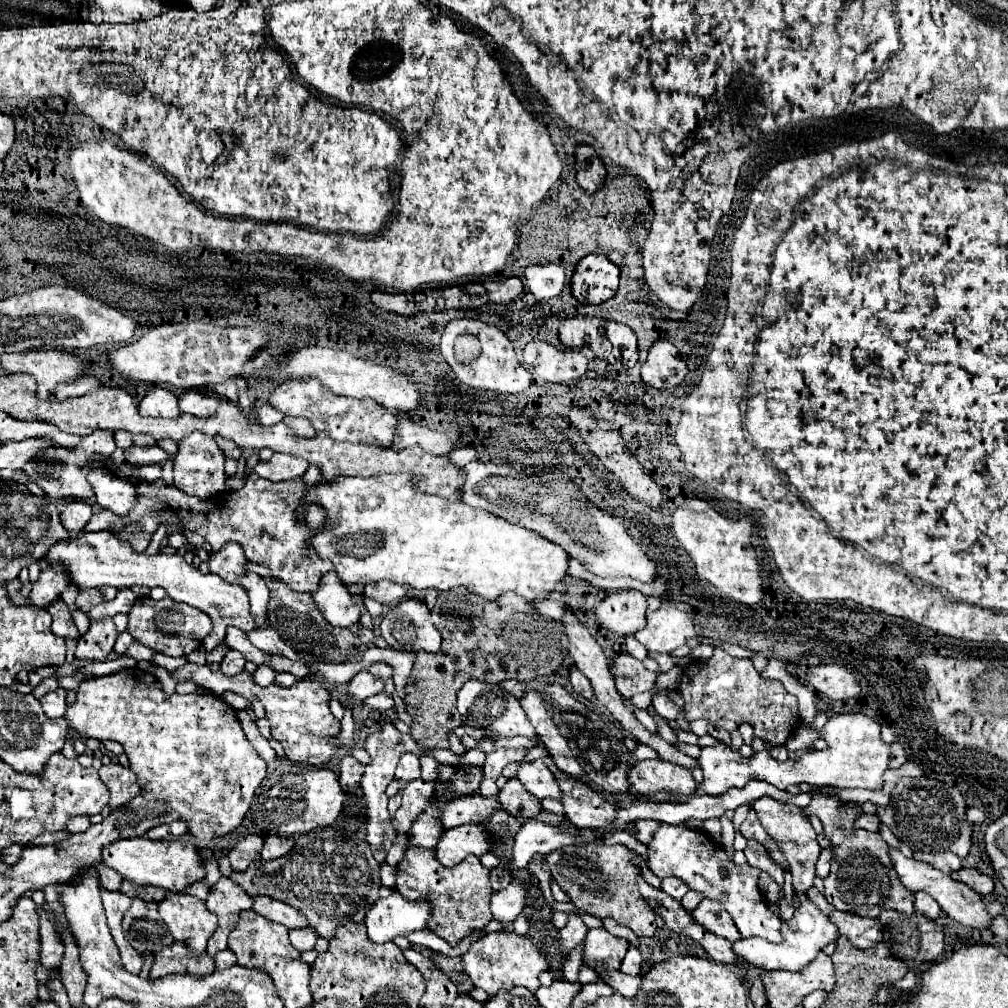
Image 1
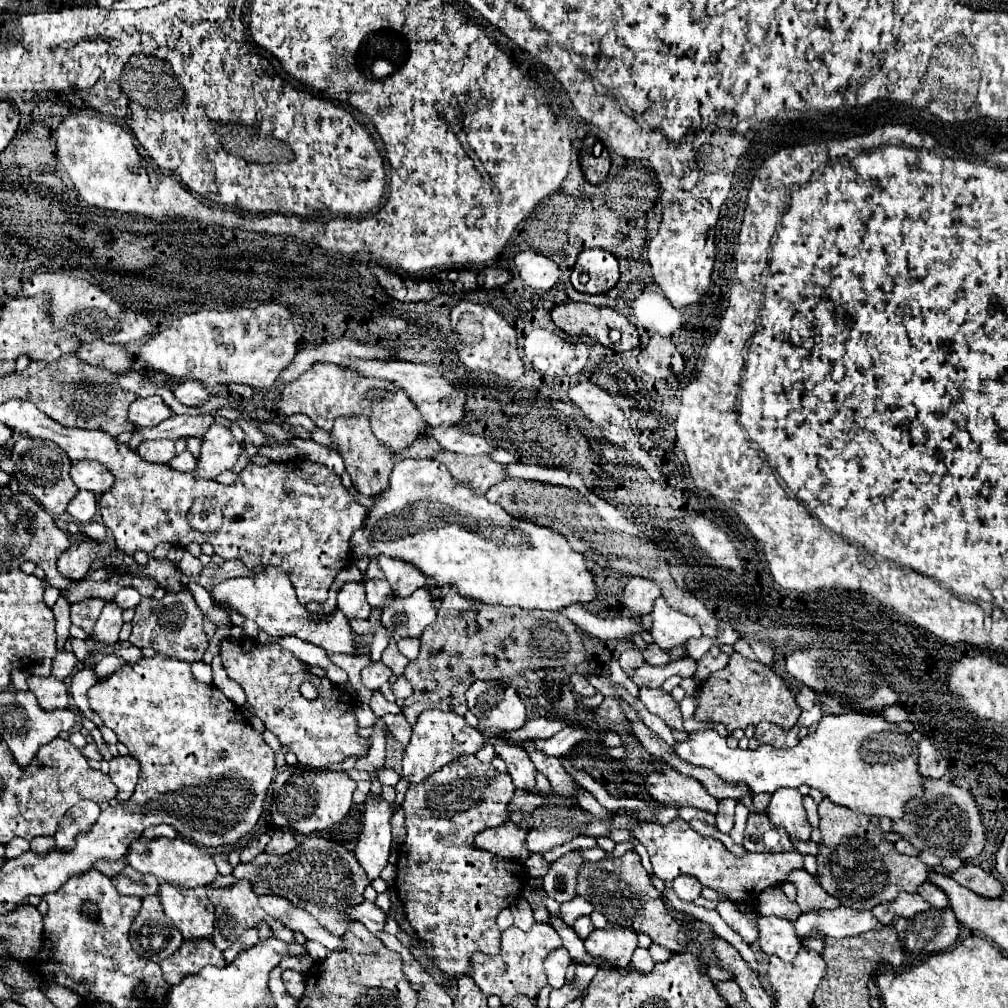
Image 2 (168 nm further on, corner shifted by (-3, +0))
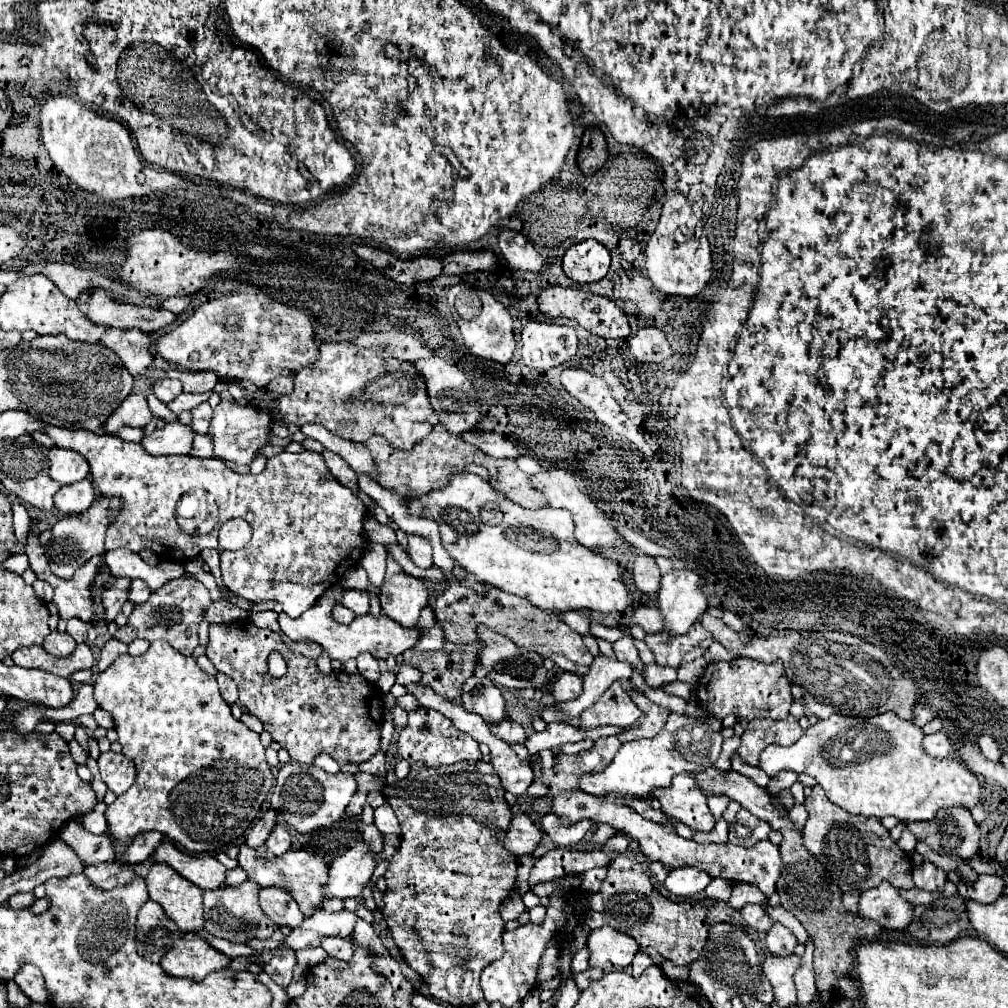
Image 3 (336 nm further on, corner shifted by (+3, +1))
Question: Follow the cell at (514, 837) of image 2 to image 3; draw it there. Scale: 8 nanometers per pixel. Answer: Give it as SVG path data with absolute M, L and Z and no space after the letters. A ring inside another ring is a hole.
M516 814L510 824L510 830L506 832L504 844L514 856L526 856L536 850L542 840L542 834L542 828L534 824L526 814Z

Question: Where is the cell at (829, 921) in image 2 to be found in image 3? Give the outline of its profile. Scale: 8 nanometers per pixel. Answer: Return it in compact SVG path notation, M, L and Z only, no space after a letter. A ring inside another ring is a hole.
M882 882L862 892L858 916L874 920L888 930L902 930L912 922L914 904L906 902L890 882Z

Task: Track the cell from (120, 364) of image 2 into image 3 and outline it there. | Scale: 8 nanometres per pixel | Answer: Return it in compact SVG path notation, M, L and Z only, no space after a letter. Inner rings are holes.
M106 330L100 342L124 360L132 376L144 374L154 362L150 334L142 330Z

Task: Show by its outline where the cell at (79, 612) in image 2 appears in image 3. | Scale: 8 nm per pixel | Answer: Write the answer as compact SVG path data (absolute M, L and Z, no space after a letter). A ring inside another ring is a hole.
M70 618L68 626L66 626L66 632L76 640L76 644L86 644L86 640L88 640L86 628L88 628L86 622L82 622L78 618Z

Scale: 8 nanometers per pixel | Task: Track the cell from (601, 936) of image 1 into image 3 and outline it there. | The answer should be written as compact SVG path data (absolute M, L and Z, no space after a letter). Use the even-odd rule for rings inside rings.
M610 926L592 930L588 936L588 948L590 948L590 966L602 968L604 972L624 970L626 966L630 966L636 952L640 950L634 938L616 932Z

